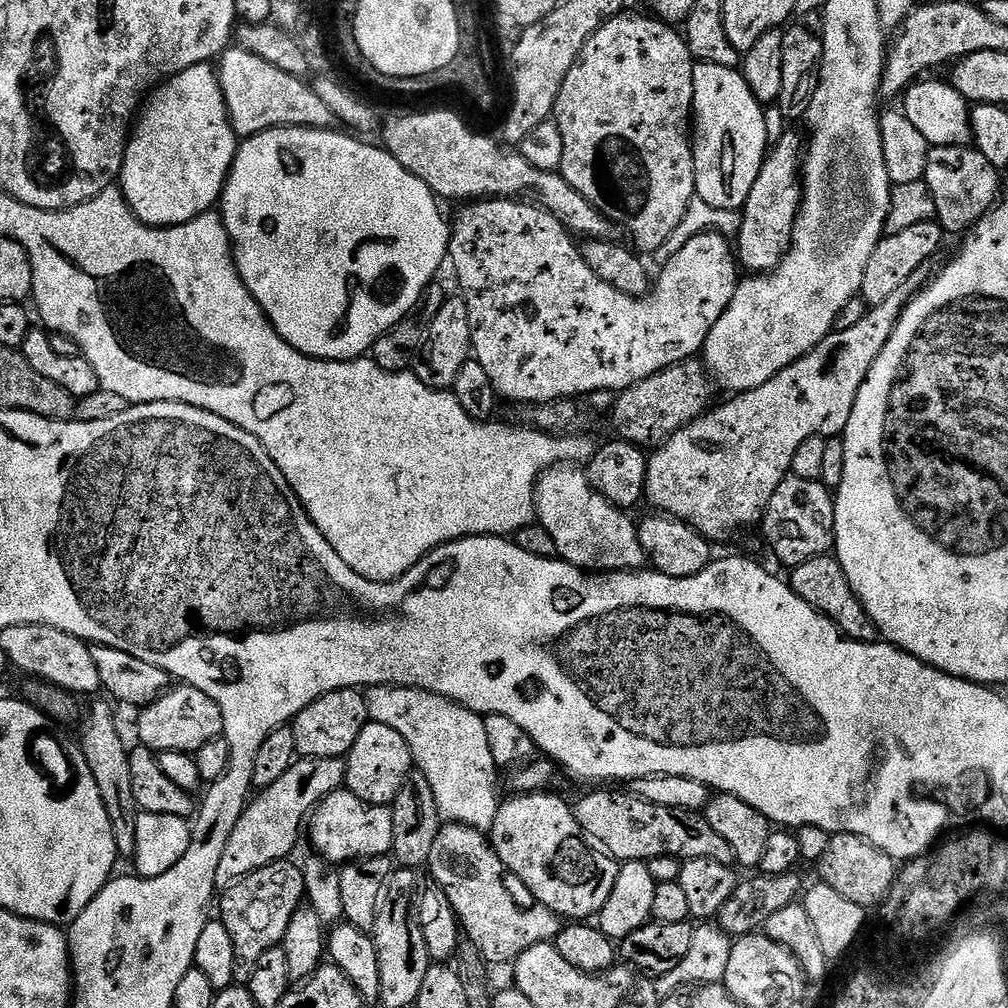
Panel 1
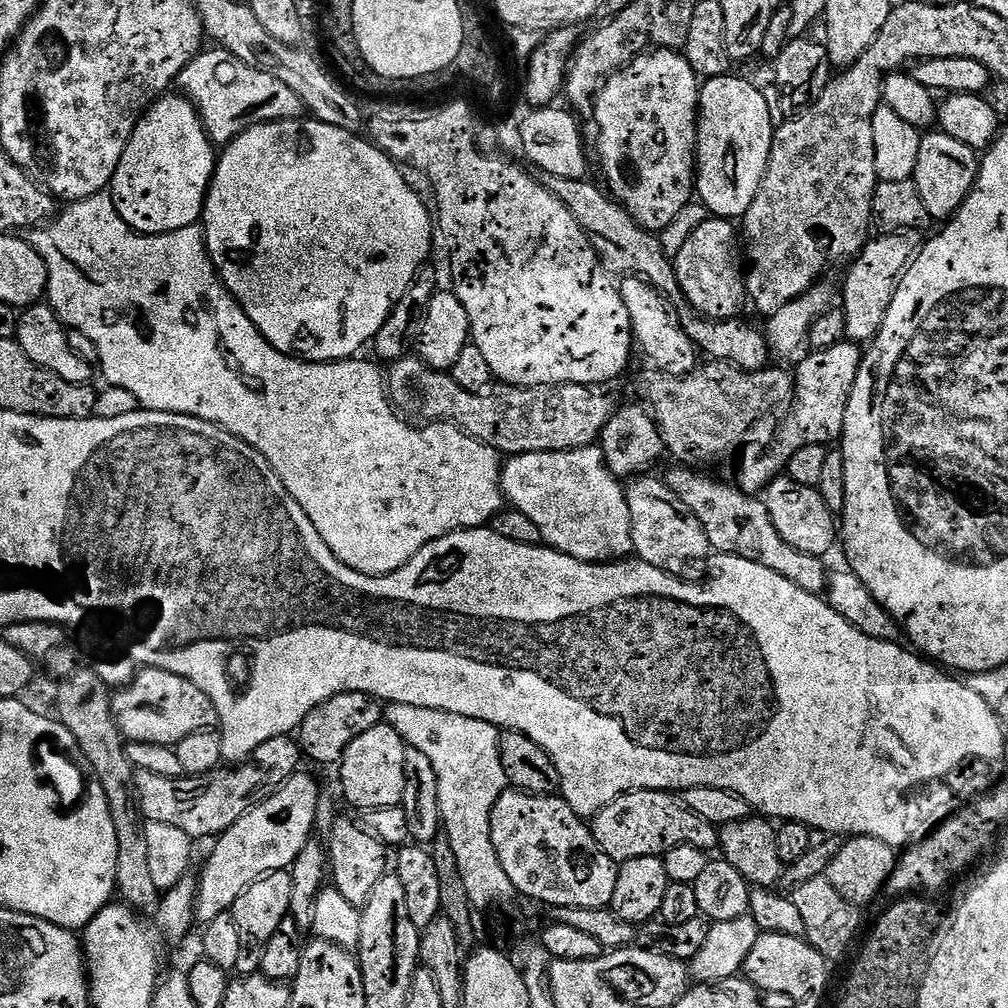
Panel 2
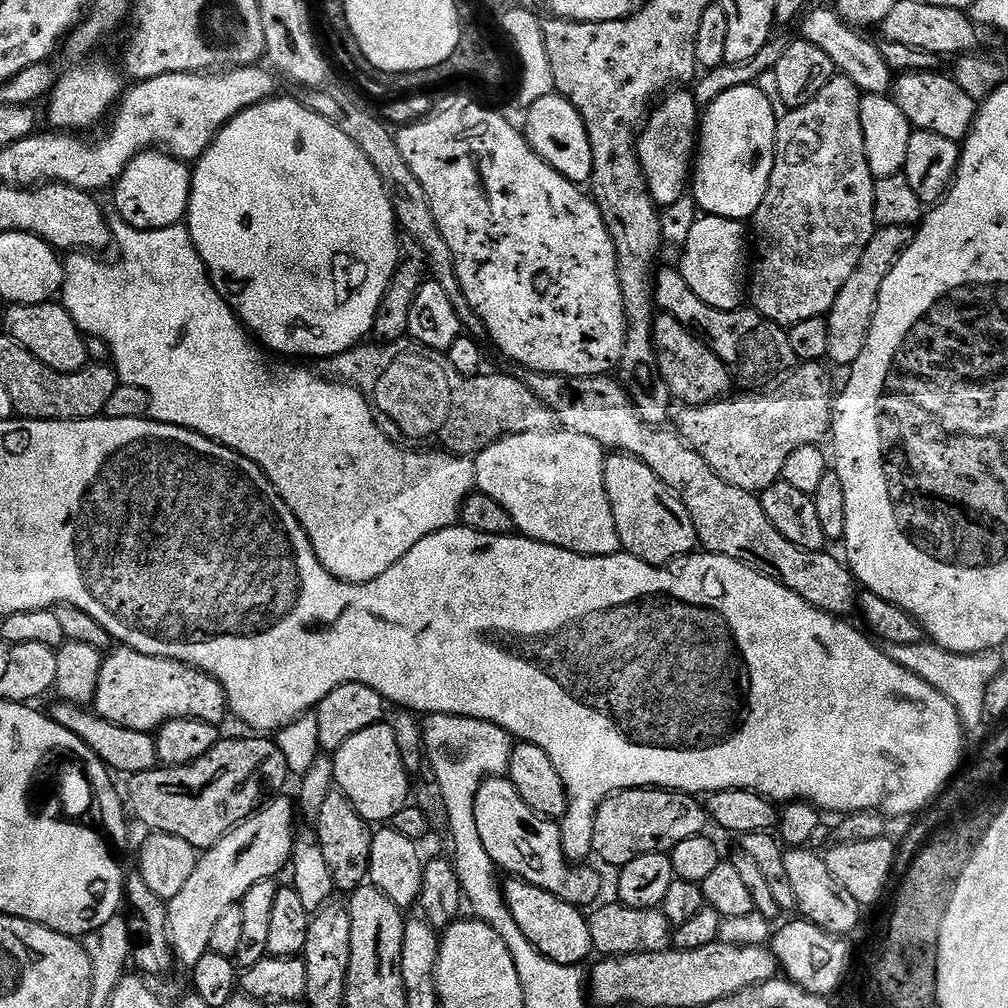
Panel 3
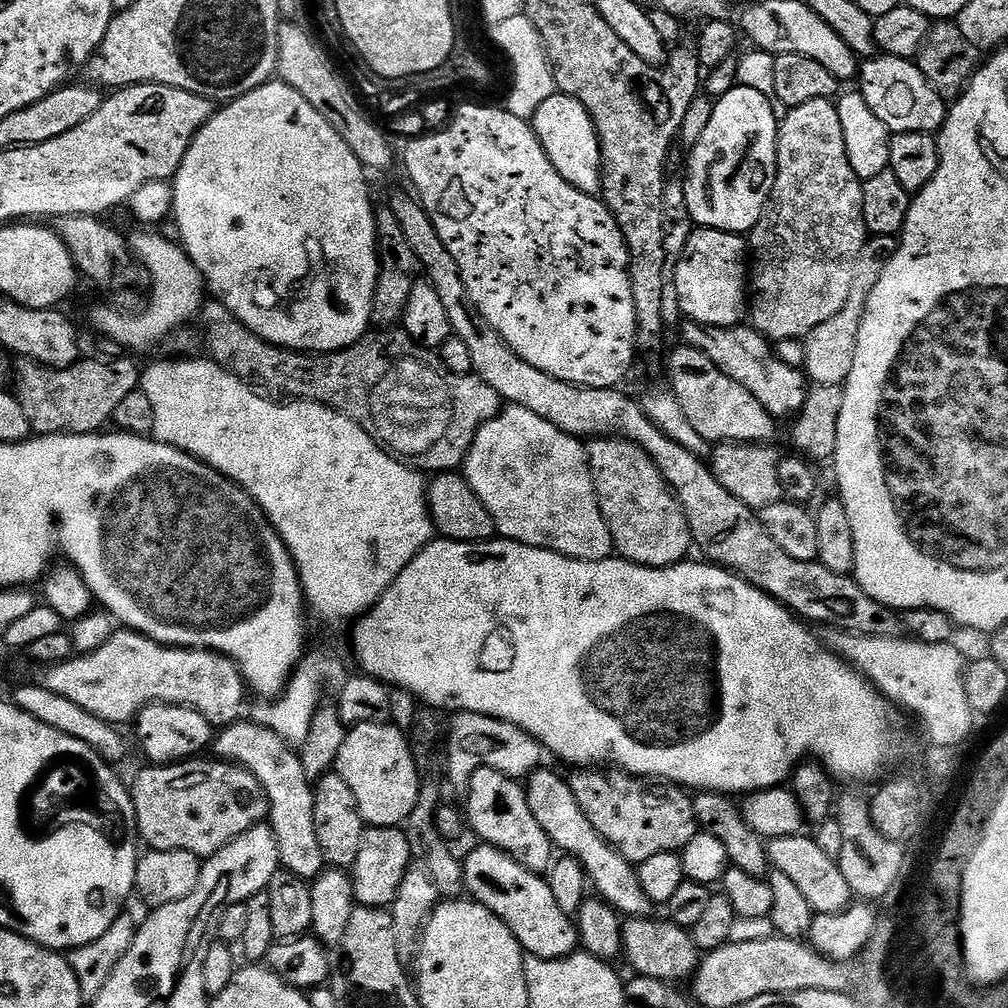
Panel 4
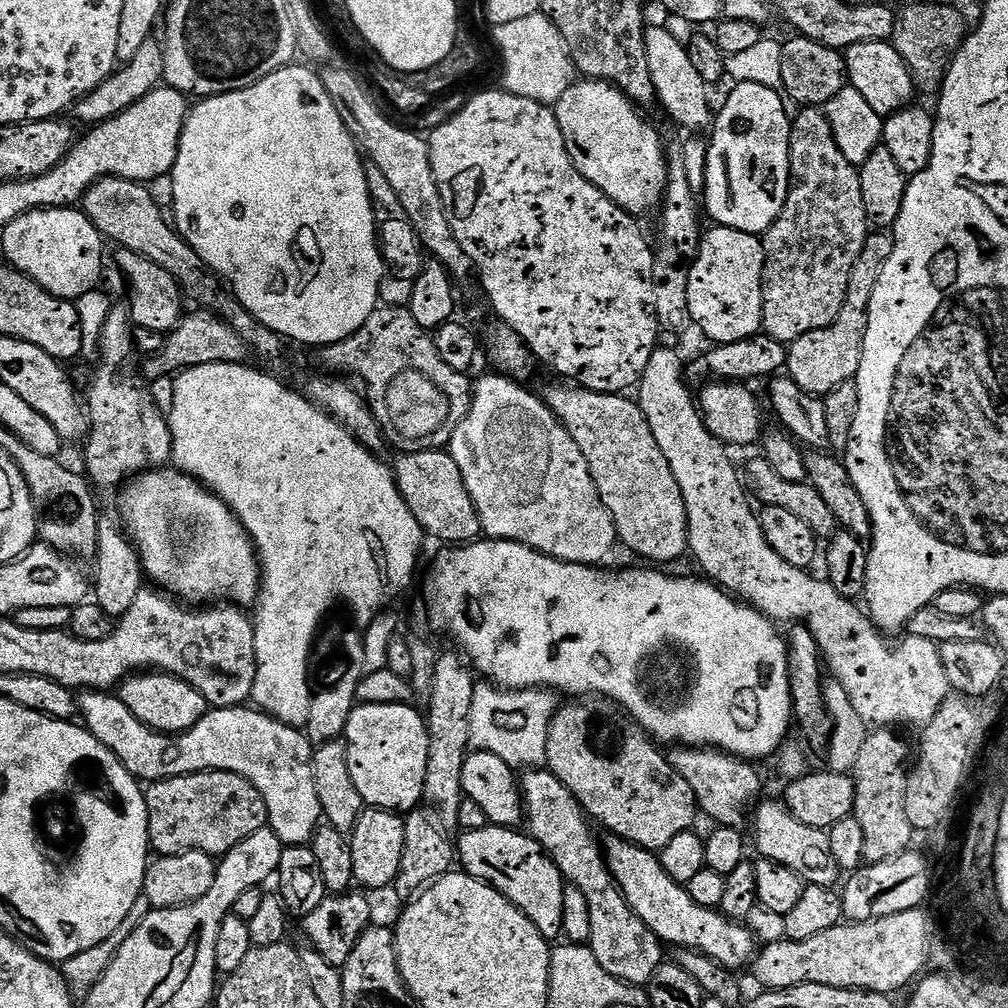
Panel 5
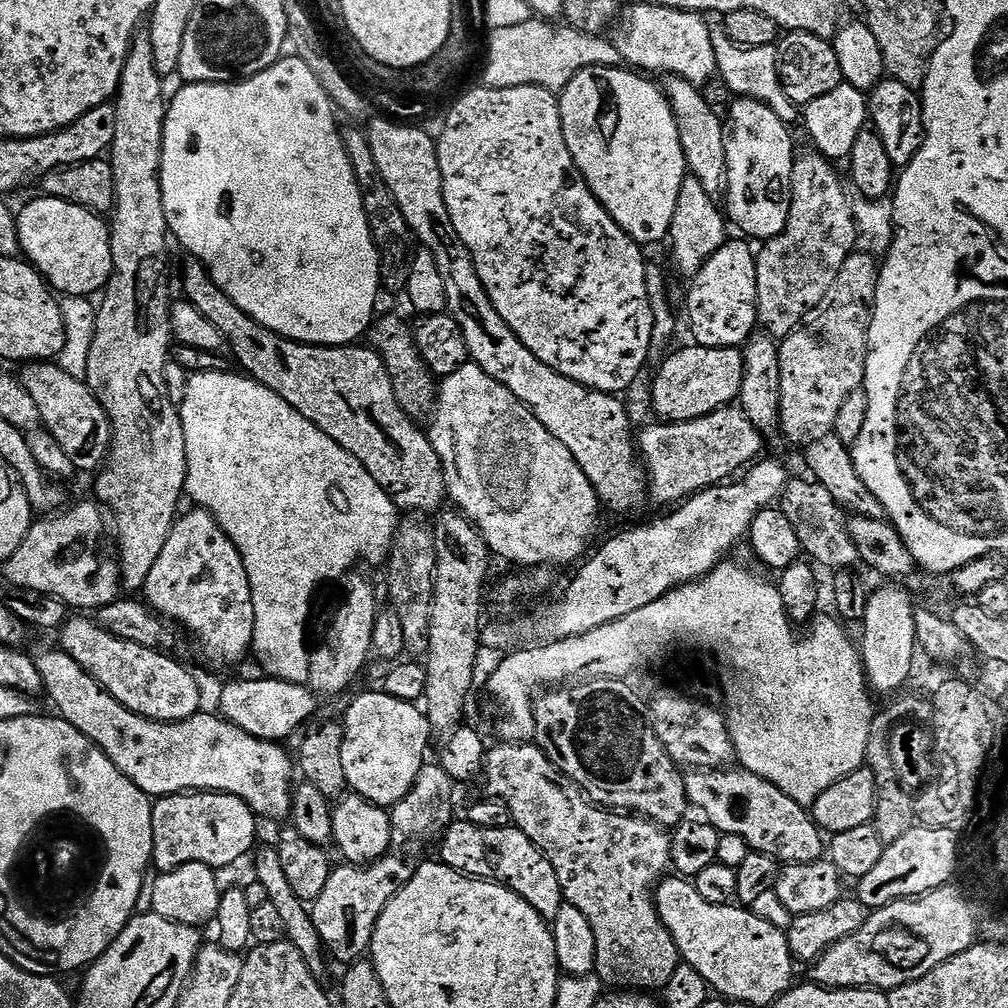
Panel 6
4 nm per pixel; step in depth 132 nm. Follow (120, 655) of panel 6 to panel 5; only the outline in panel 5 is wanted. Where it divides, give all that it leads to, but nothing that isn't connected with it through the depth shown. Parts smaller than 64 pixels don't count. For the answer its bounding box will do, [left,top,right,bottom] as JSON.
[118,670,210,732]

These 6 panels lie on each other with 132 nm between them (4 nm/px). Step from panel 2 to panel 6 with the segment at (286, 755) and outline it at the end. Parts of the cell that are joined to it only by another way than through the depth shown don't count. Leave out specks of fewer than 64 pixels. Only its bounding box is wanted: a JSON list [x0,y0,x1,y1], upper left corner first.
[152,790,258,872]

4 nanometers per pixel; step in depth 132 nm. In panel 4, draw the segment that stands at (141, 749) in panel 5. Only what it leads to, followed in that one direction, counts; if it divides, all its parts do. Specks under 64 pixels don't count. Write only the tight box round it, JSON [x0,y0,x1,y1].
[214,719,324,882]

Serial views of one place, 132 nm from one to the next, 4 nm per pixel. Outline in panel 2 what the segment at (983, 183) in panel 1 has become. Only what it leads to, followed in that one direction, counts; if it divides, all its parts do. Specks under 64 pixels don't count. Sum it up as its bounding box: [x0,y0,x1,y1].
[914,130,980,222]

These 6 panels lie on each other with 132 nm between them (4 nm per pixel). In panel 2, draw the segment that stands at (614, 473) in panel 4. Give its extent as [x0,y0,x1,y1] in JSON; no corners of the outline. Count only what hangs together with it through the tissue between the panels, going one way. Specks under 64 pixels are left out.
[626,474,710,577]

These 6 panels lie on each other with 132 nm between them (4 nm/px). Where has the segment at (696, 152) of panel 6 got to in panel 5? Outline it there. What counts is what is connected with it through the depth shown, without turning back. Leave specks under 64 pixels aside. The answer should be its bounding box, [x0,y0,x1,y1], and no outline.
[644,27,714,134]

